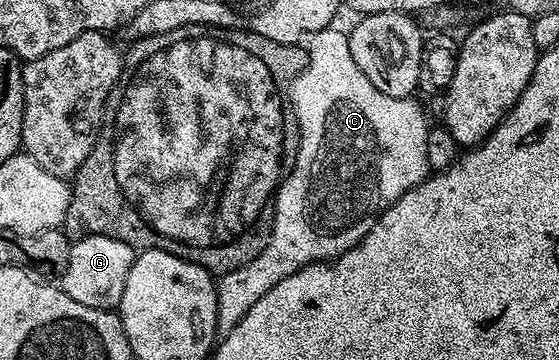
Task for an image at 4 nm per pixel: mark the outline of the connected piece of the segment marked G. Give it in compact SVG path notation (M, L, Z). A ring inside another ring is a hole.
M100 233L80 236L69 251L69 263L61 278L61 288L69 295L69 299L77 299L77 303L81 303L85 307L118 310L121 295L125 295L125 279L129 279L129 271L133 267L136 256L136 249L128 241L113 239Z

